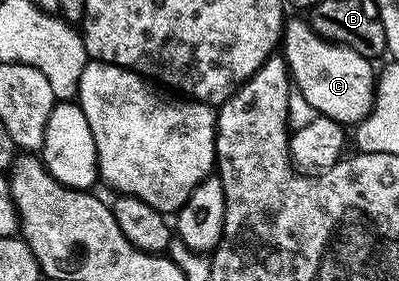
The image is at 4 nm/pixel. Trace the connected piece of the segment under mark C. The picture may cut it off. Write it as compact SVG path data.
M288 18L283 24L283 37L281 40L281 54L287 62L287 74L291 76L294 87L302 93L305 101L313 105L316 116L324 119L332 119L344 125L362 124L363 120L371 114L375 106L375 88L377 86L377 74L373 68L372 60L361 57L348 47L341 47L338 43L330 43L323 39L313 28L306 18Z

